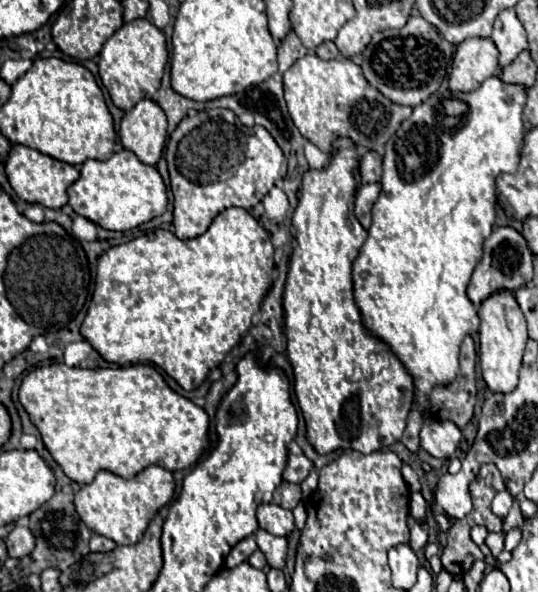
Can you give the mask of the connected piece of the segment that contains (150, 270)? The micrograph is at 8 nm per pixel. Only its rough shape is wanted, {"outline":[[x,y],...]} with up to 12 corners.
{"outline":[[246,209],[98,259],[86,341],[182,389],[252,325],[274,245]]}

